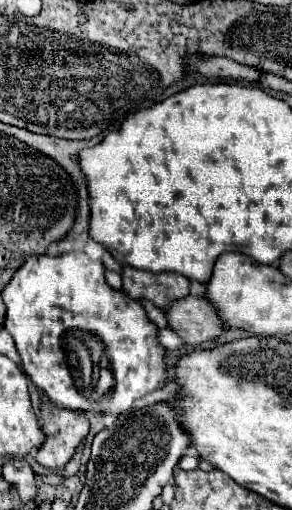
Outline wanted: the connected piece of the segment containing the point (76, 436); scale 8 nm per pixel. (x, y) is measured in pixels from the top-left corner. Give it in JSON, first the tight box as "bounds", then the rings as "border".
{"bounds":[36,399,88,469],"border":[[[42,399],[42,431],[46,433],[46,443],[36,453],[36,461],[46,469],[62,469],[74,455],[76,447],[88,435],[88,419],[80,411],[66,411],[50,403],[50,399]]]}

